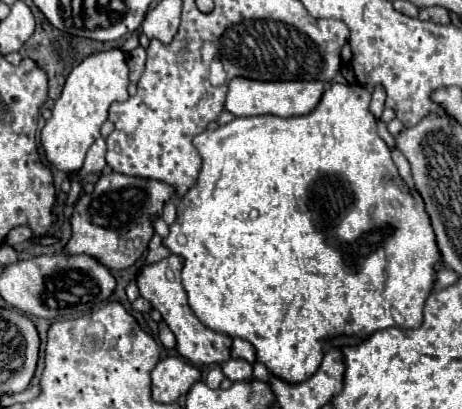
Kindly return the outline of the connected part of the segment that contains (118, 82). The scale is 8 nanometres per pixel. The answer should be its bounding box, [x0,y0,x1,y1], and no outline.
[42,49,128,171]

